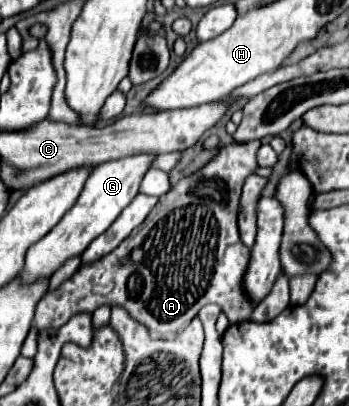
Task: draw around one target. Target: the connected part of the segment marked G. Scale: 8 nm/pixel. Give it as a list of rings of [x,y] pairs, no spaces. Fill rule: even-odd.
[[[133,155],[133,157],[121,157],[115,161],[99,163],[95,169],[91,169],[83,191],[79,193],[75,205],[63,215],[63,219],[41,239],[37,241],[25,257],[25,267],[19,273],[23,281],[37,281],[39,277],[47,277],[55,273],[69,257],[81,255],[87,245],[105,233],[111,223],[121,215],[121,211],[133,201],[133,197],[139,193],[139,183],[143,175],[149,171],[151,161],[155,161],[155,155]]]

